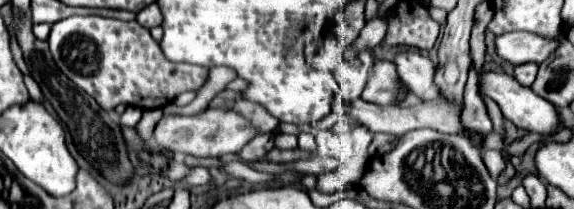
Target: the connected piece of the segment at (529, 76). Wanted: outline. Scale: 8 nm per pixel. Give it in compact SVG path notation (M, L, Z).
M527 62L527 64L519 64L515 66L515 80L523 86L531 86L535 76L537 76L537 64L535 62Z

